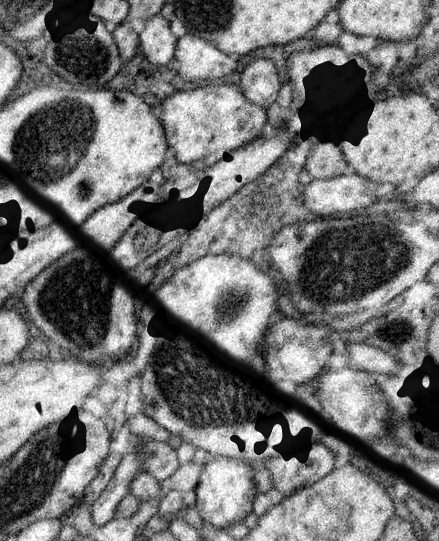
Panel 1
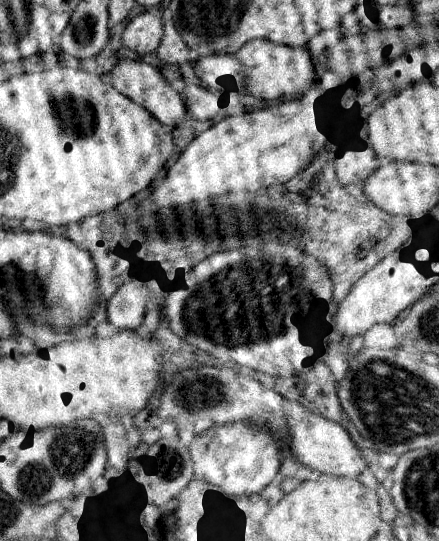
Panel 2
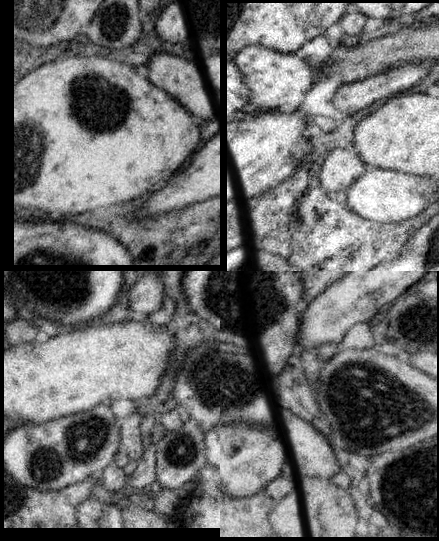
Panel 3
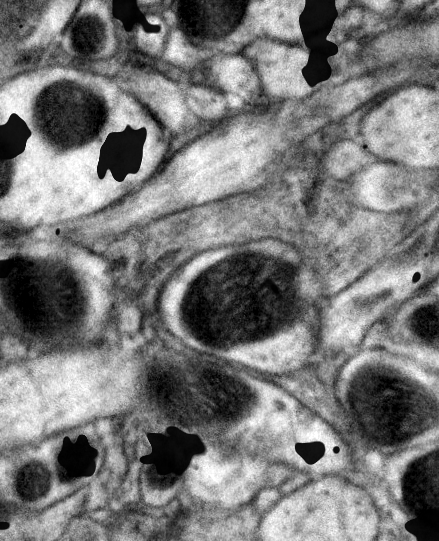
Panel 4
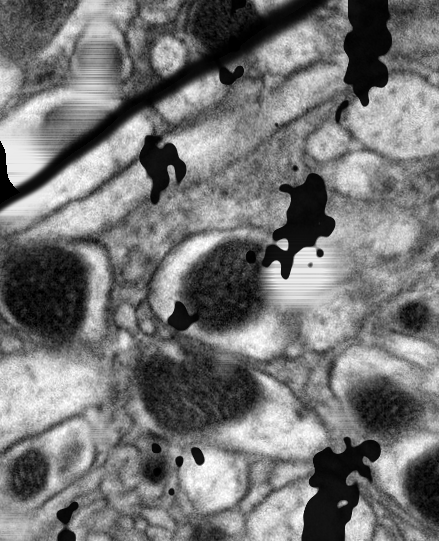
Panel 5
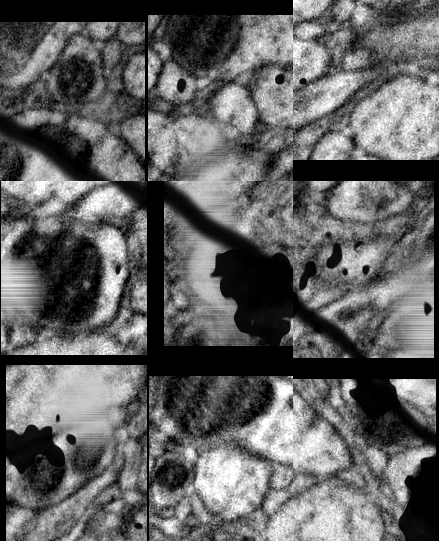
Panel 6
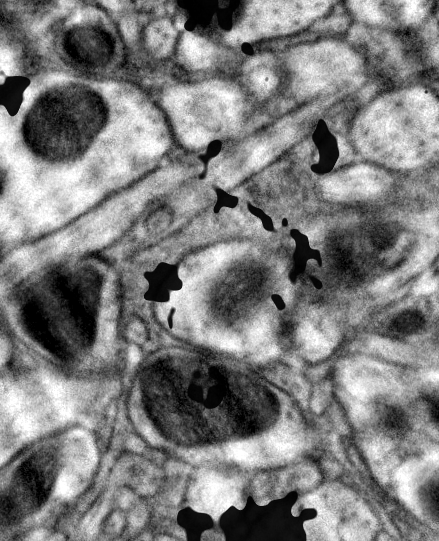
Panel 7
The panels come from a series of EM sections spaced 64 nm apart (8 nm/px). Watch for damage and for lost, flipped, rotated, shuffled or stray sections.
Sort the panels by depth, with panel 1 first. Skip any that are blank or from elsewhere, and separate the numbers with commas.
1, 7, 5, 6, 4, 3, 2

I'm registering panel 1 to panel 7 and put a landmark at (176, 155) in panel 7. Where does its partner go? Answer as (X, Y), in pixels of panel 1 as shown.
(167, 167)

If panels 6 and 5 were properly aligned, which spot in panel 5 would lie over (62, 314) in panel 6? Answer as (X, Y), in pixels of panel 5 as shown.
(46, 322)

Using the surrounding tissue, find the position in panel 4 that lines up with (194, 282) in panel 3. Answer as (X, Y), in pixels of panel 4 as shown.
(171, 302)

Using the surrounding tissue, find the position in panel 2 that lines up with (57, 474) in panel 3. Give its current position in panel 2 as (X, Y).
(44, 490)

